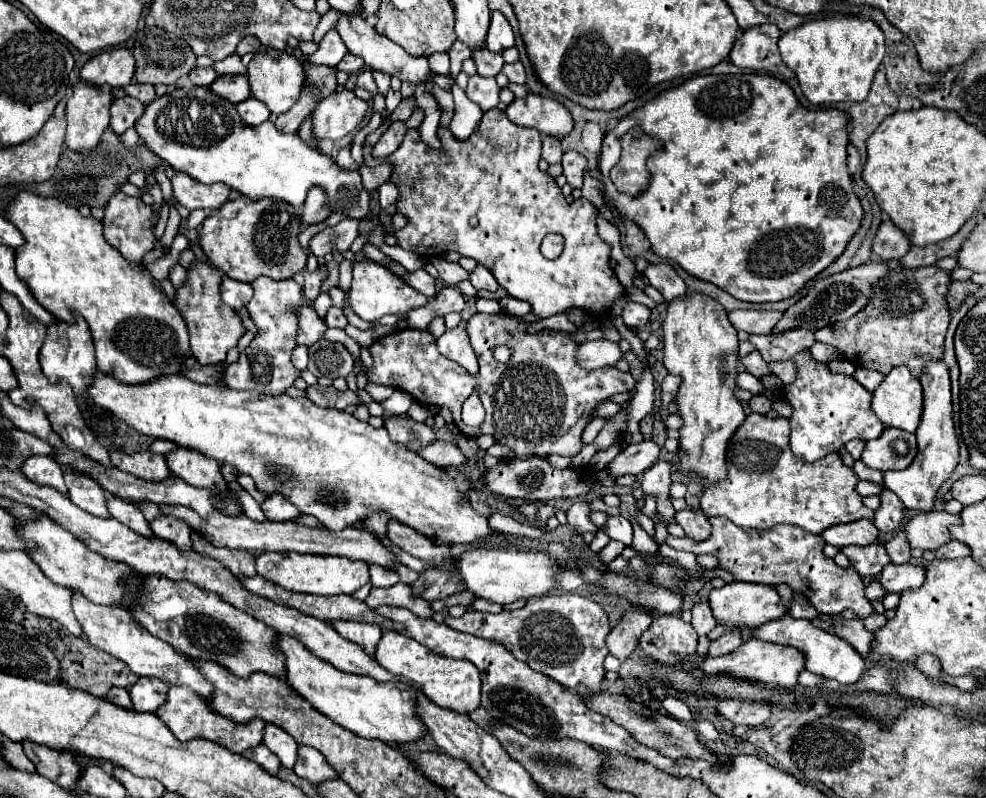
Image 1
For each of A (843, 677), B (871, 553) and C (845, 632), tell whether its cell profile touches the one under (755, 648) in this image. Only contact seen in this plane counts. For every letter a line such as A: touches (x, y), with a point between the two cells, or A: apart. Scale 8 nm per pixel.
A: touches (782, 644)
B: apart
C: apart

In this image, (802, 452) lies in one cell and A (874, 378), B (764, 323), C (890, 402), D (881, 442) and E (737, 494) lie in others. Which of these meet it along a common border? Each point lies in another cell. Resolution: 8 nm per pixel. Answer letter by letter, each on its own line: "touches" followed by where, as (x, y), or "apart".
A: touches (861, 385)
B: apart
C: touches (875, 412)
D: touches (877, 436)
E: touches (799, 457)

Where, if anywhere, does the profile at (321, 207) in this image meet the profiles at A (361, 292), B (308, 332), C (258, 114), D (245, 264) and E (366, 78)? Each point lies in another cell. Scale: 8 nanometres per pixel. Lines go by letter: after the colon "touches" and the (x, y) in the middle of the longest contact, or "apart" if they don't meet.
A: apart
B: apart
C: apart
D: touches (300, 216)
E: apart

